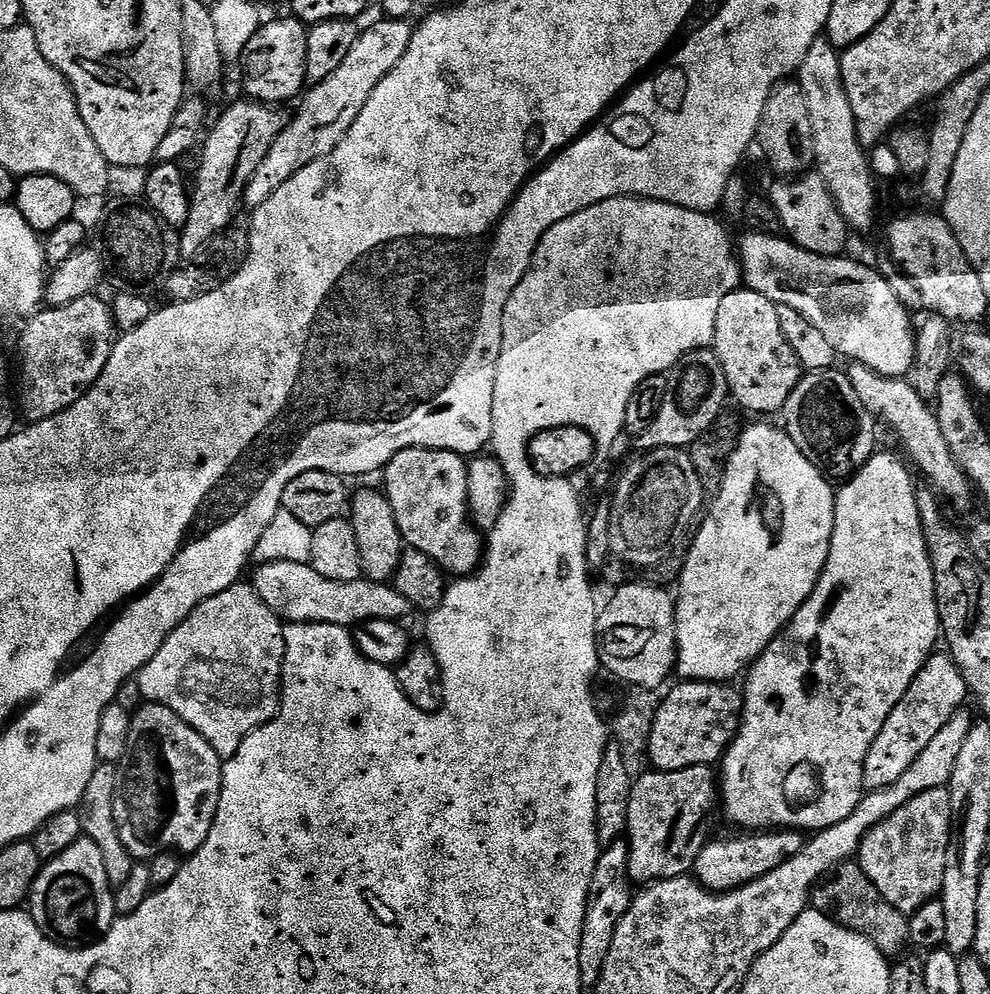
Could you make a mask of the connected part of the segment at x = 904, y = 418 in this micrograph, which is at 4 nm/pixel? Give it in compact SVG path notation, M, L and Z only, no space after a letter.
M855 362L847 365L846 371L850 378L850 386L862 398L862 406L870 410L877 421L889 424L896 431L901 444L908 450L909 456L920 467L920 472L925 476L927 483L949 505L956 508L968 508L974 500L974 489L971 480L958 466L946 438L942 438L942 430L938 426L938 418L930 407L929 401L923 400L914 390L914 386L907 380L898 376L883 376L870 366Z

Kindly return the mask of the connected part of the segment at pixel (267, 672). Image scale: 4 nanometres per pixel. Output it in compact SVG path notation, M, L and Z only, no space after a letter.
M237 582L222 594L206 598L162 642L158 654L146 662L138 674L140 695L149 704L161 704L178 714L216 753L227 758L235 754L238 746L255 728L268 724L280 711L282 677L284 674L284 630L280 617L258 598L256 589L248 582Z

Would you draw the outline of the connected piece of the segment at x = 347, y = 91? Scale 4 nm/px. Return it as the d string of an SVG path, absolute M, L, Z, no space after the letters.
M380 18L373 28L365 27L361 31L358 42L354 42L350 54L346 54L342 66L326 78L326 82L311 85L303 93L299 101L300 109L285 123L282 134L270 146L266 158L262 158L262 166L254 170L254 178L250 178L244 187L242 199L249 204L249 209L255 210L264 204L274 194L274 190L286 186L298 170L310 166L318 158L326 158L346 138L350 126L354 126L354 118L362 114L362 106L370 102L370 94L374 94L374 86L402 62L406 50L412 41L413 25L408 20L390 20Z

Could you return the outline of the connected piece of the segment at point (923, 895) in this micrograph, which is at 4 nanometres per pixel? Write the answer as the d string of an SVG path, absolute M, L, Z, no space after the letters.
M948 788L926 790L922 794L910 798L910 802L906 802L906 806L894 810L894 814L890 814L890 818L878 822L869 830L864 841L860 843L858 863L866 874L866 878L870 878L870 882L874 882L878 894L882 894L882 898L886 898L886 902L890 902L890 906L894 906L894 910L909 917L922 906L926 906L926 902L939 897L942 890L942 878L946 878L948 847L952 844L953 835L954 813L951 791Z

